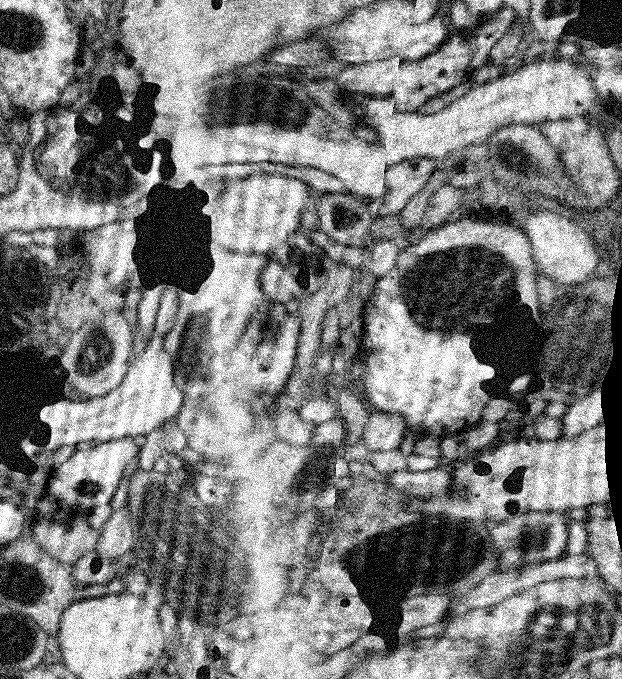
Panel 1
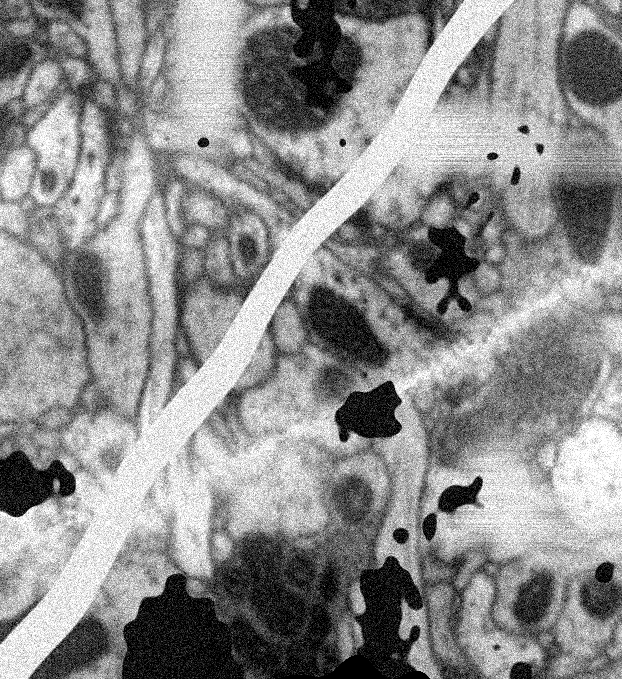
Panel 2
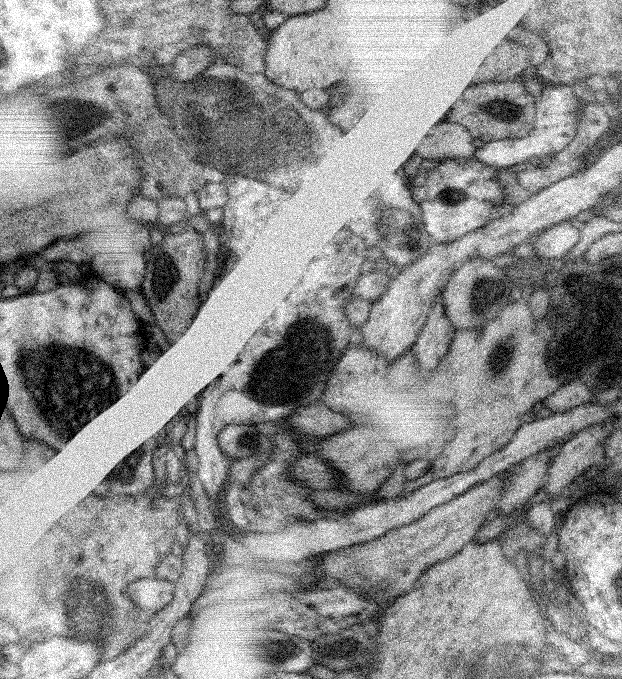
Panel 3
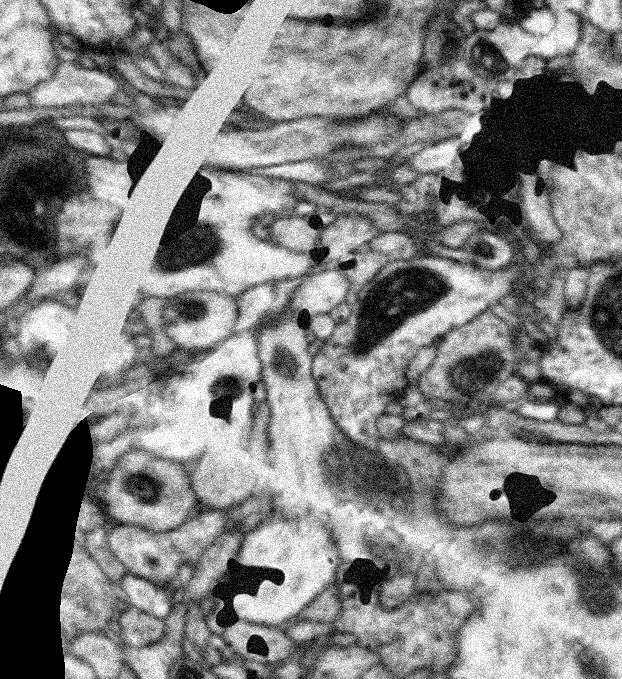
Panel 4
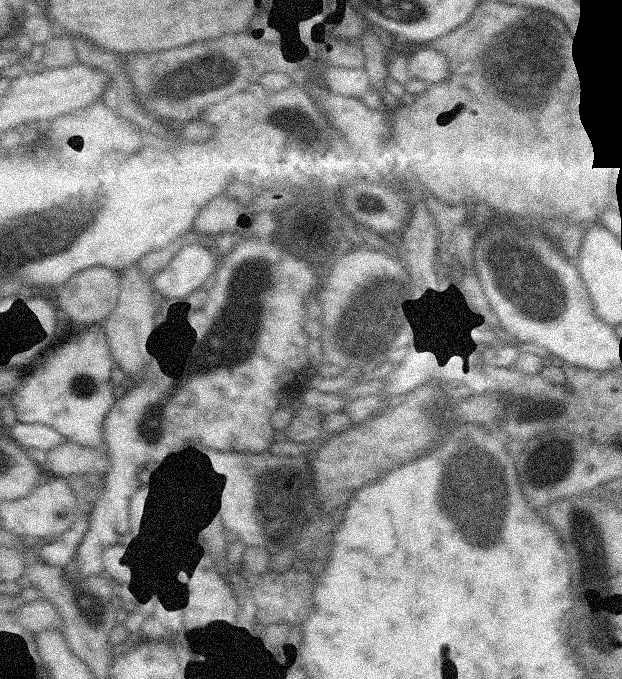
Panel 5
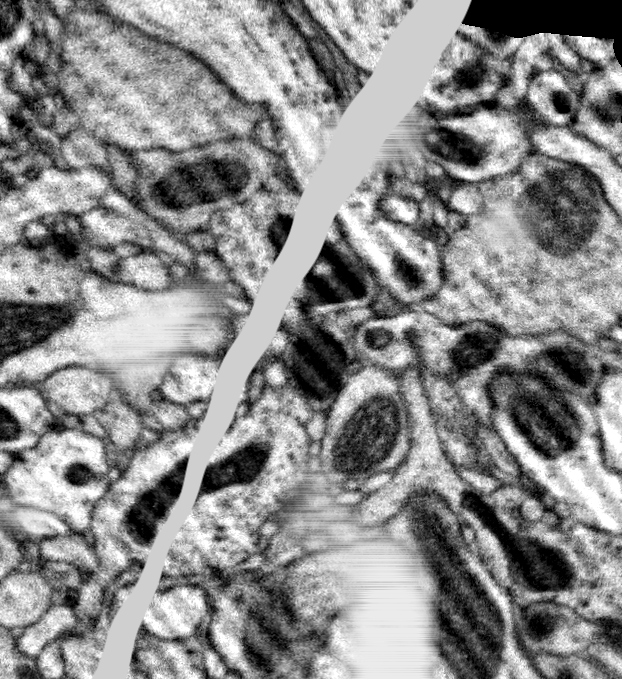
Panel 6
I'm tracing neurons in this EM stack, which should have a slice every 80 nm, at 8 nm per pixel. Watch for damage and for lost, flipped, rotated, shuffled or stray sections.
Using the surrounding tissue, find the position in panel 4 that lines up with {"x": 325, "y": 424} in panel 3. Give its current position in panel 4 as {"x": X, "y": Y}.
{"x": 402, "y": 242}

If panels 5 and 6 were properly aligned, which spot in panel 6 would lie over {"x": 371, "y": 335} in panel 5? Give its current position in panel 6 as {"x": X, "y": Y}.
{"x": 363, "y": 461}

